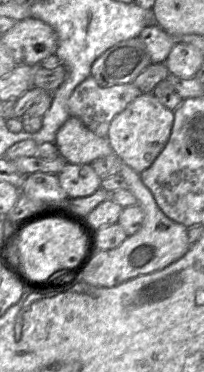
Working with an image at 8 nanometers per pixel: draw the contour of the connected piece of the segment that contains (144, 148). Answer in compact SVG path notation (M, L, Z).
M140 94L110 123L107 139L123 163L141 173L149 168L166 146L174 122L174 111L166 108L151 94Z

